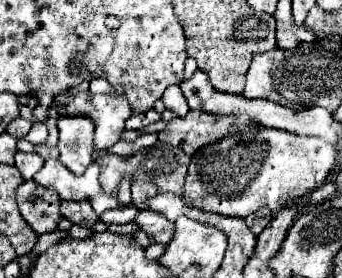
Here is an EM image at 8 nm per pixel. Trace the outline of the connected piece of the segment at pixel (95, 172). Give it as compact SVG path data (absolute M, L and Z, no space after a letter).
M49 157L39 173L35 173L33 181L55 189L61 199L69 201L91 201L97 215L109 211L109 209L123 209L129 205L123 205L117 195L109 195L103 191L99 183L99 165L89 165L83 175L73 175L59 159Z

